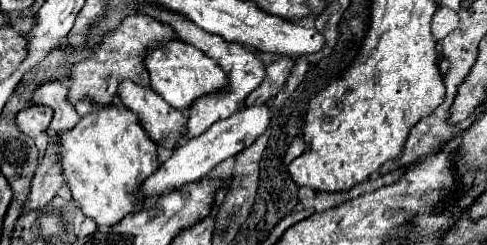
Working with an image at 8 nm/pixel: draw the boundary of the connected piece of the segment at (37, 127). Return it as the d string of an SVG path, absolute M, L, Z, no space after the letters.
M38 104L24 108L16 116L16 122L18 122L20 130L24 130L24 134L28 134L30 138L36 138L38 134L46 132L50 120L52 120L52 110L48 106Z

